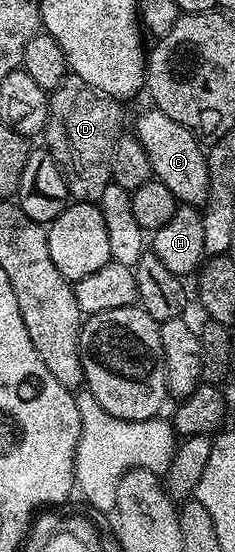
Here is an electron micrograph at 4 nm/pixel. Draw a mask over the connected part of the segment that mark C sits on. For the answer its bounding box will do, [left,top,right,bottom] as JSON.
[132,107,209,205]

